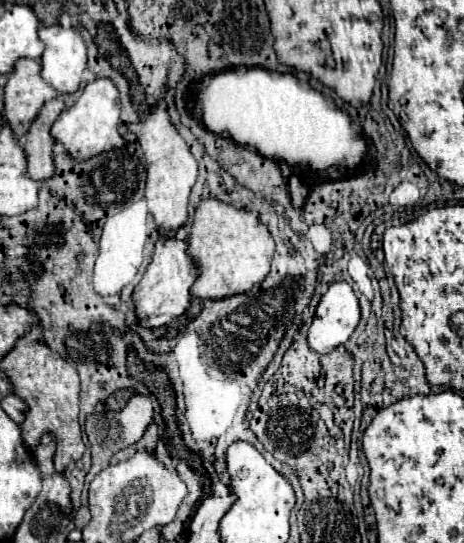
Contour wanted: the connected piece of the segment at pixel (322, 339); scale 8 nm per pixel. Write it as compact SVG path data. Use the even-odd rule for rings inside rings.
M341 281L341 283L331 283L329 289L323 293L317 309L315 309L315 317L313 323L307 331L307 345L315 351L315 353L331 353L335 347L343 345L351 333L355 331L357 323L361 317L361 309L359 309L359 299L353 293L351 285Z

